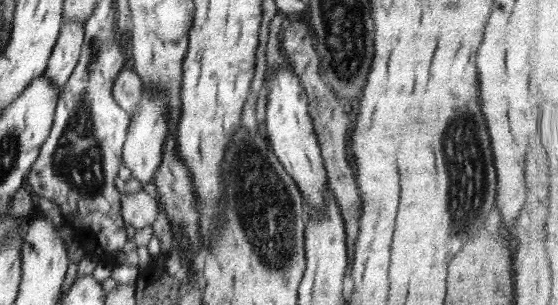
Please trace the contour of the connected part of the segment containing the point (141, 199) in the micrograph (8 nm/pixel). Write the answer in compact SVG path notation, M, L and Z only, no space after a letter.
M144 189L121 196L120 214L126 225L137 231L151 227L157 219L157 200Z

